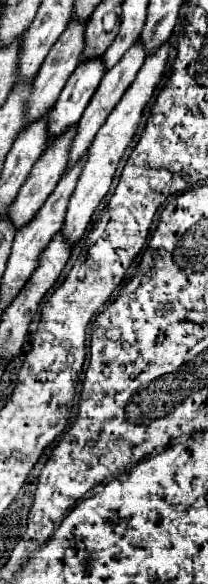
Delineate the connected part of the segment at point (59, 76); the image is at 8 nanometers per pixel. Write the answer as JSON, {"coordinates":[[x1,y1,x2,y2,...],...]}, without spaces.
{"coordinates":[[74,19,68,23,66,31,60,35,58,43,52,45,48,57,44,59,38,75,36,75,36,83,34,83,34,93,28,101,28,113,26,113,26,123,42,117,48,109,54,107,54,101,58,101,58,93,62,91,62,85,66,85,68,77,74,73,74,69,78,67,78,61,86,49,86,23,80,19]]}

